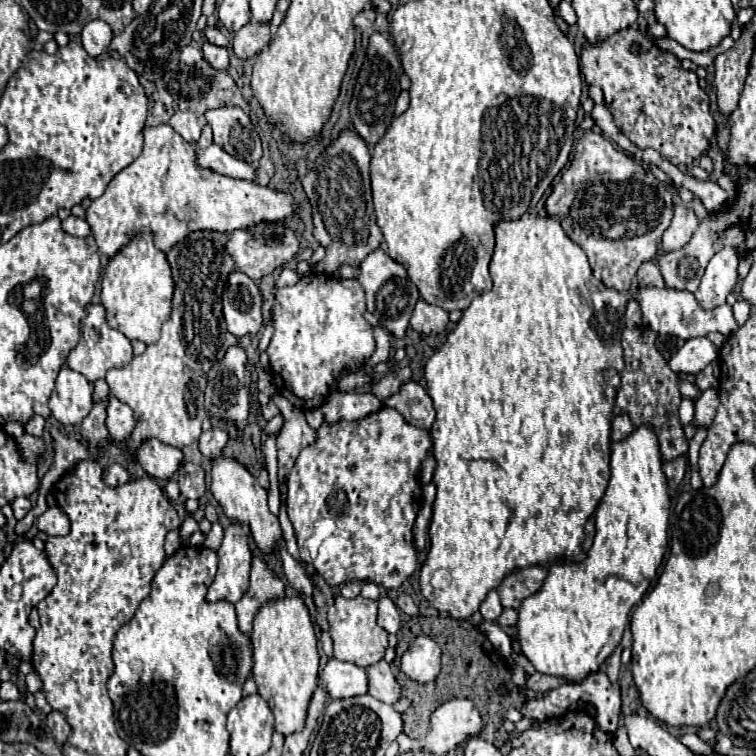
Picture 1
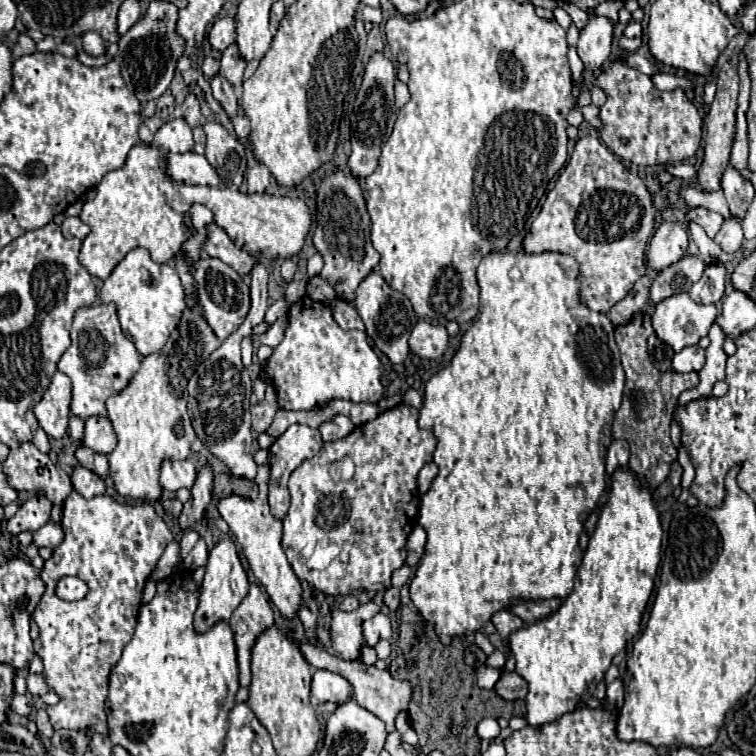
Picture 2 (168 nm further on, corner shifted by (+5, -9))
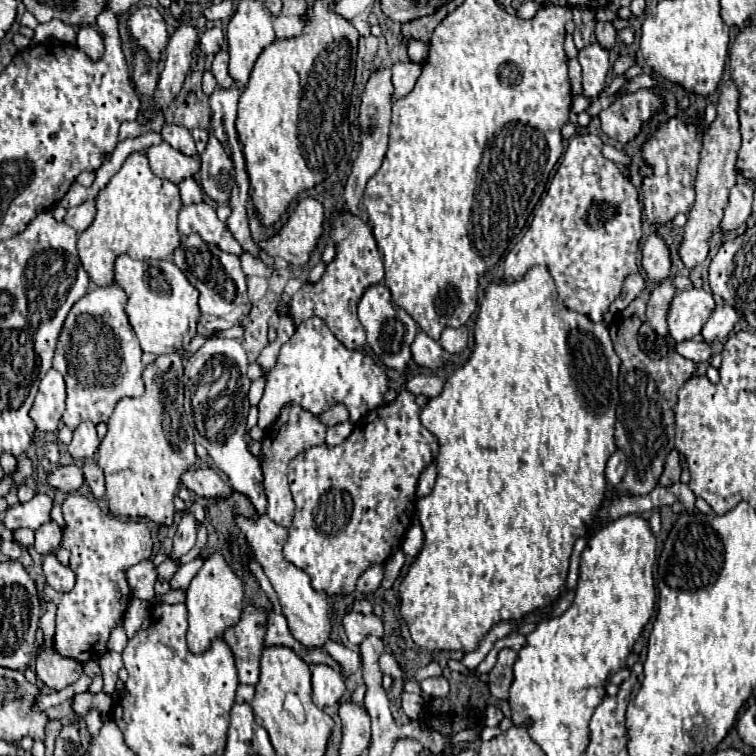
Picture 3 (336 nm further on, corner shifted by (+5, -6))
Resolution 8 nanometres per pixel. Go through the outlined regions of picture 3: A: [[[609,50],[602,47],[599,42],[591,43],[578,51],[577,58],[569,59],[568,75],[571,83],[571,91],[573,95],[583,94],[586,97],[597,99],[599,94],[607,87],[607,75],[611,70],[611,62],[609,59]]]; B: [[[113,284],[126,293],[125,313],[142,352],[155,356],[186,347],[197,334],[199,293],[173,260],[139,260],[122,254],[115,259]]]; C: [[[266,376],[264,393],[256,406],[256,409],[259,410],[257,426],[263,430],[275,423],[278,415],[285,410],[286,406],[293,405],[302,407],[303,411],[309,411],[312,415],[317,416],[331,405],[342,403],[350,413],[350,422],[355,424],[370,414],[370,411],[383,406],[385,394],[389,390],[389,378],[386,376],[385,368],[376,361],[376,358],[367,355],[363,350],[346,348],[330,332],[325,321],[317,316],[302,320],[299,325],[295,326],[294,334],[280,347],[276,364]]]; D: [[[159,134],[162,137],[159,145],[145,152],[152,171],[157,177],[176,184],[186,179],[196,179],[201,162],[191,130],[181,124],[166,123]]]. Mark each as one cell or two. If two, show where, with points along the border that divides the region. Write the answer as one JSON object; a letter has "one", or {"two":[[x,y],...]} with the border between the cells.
{"A":{"two":[[577,58],[576,60],[582,71],[581,86],[583,93]]},"B":"one","C":"one","D":{"two":[[162,140],[165,140],[185,154],[198,156]]}}

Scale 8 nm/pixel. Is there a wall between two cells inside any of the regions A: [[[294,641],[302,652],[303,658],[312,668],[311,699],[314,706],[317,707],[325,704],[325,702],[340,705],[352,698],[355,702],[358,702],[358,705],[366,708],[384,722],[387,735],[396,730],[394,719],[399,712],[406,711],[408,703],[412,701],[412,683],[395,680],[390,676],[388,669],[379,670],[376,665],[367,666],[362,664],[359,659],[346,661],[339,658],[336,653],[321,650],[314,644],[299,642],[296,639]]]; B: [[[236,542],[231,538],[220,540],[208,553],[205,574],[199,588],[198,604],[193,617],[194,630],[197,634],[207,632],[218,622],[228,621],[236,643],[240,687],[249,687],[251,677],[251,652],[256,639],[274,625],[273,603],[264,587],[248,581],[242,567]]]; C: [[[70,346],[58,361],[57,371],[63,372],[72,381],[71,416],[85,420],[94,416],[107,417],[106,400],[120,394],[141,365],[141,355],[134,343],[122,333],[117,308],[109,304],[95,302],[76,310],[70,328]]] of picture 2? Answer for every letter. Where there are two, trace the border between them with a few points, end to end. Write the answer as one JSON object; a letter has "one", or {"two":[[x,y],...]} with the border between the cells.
{"A":{"two":[[312,670],[322,668],[339,673],[351,686],[352,697]]},"B":{"two":[[250,584],[247,593],[226,620]]},"C":"one"}

